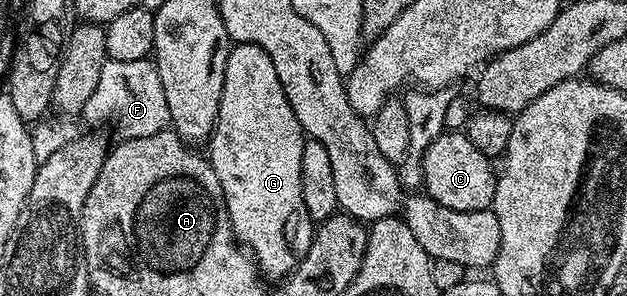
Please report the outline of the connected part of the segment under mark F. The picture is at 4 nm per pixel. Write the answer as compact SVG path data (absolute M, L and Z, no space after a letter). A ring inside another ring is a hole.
M154 59L137 62L107 60L105 66L101 66L97 90L93 90L89 102L85 102L81 116L91 124L112 124L120 141L149 138L164 131L170 125L171 115Z

